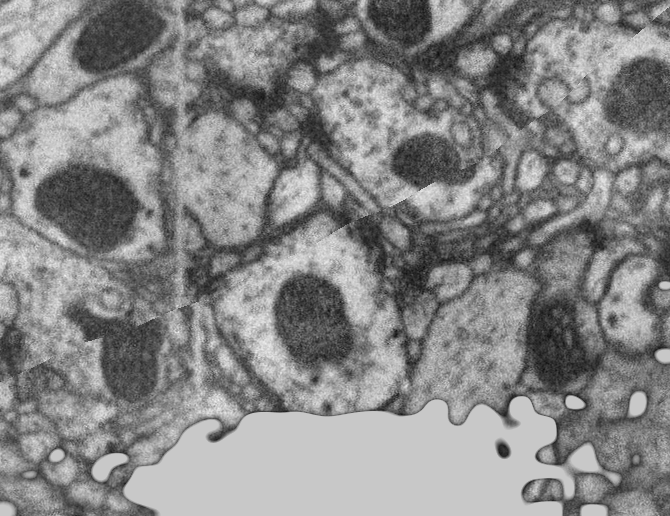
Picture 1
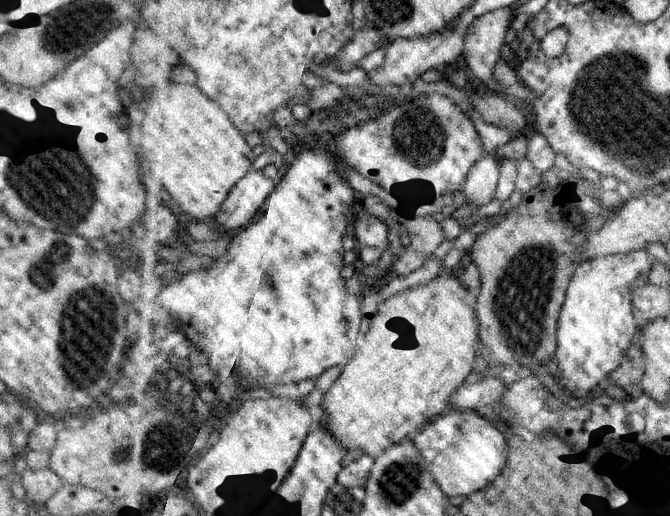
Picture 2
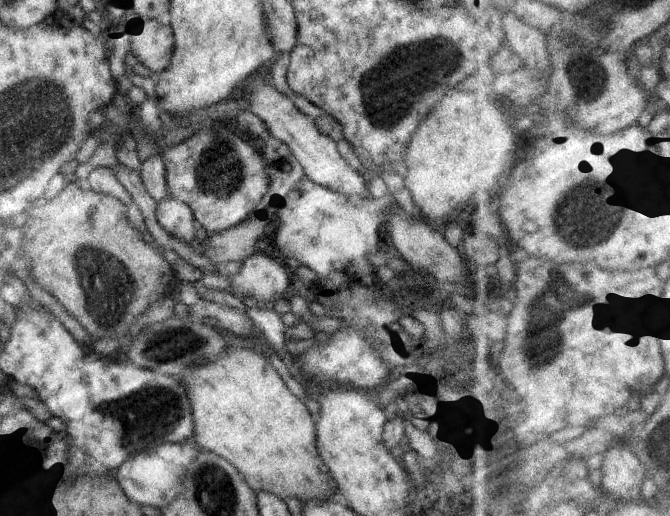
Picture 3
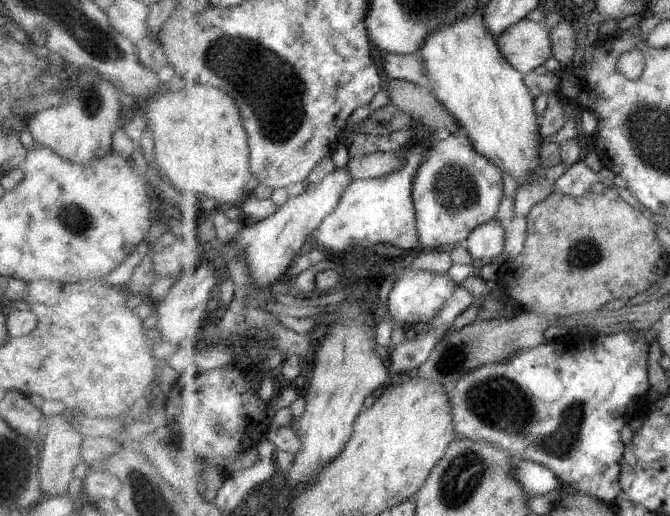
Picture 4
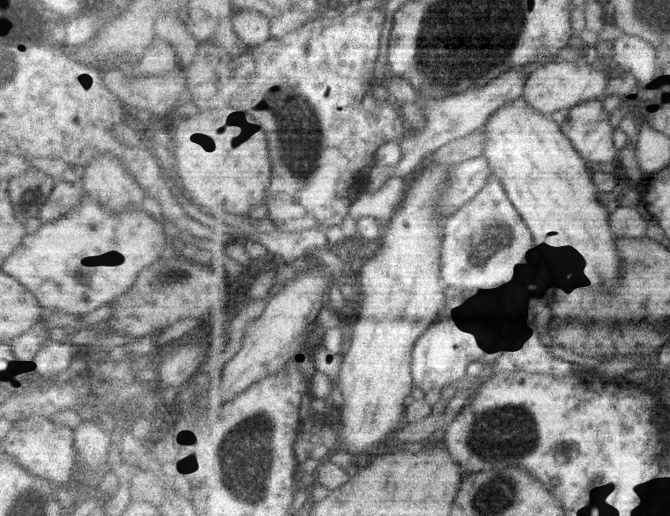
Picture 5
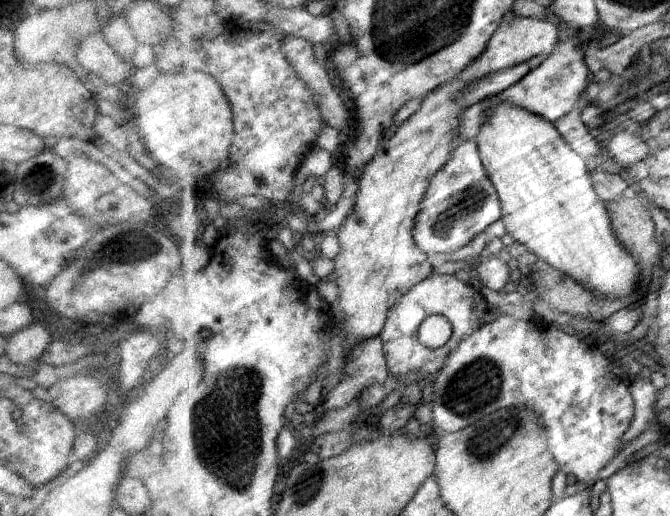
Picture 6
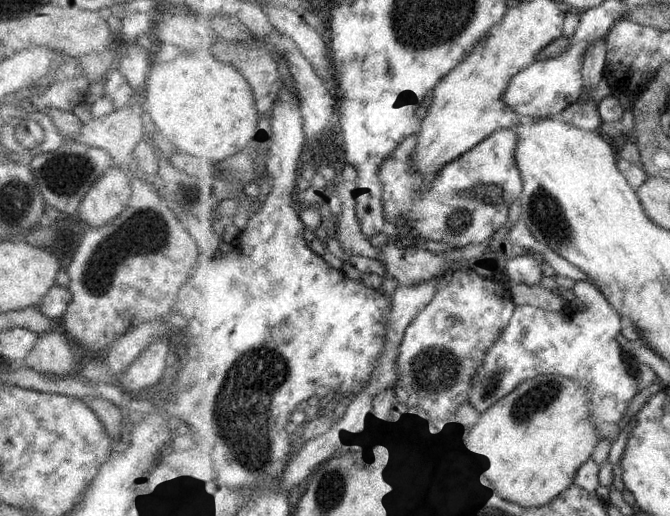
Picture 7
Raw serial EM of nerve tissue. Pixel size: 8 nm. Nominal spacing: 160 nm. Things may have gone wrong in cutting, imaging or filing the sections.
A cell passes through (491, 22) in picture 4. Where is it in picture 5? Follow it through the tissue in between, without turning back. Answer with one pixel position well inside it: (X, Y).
(457, 116)

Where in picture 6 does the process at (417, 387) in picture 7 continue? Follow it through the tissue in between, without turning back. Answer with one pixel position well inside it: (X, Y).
(408, 360)

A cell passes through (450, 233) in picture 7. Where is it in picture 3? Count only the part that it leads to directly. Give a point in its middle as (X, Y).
(220, 179)

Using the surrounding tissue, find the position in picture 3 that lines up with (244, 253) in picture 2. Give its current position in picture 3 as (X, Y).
(386, 262)

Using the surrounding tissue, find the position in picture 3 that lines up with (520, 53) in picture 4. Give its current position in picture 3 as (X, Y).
(149, 53)

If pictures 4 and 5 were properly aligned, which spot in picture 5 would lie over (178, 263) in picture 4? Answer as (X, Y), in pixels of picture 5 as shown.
(207, 293)

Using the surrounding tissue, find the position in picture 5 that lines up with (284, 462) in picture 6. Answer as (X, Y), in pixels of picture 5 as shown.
(306, 496)

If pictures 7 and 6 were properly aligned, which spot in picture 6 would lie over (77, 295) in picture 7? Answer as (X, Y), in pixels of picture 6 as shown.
(59, 304)

